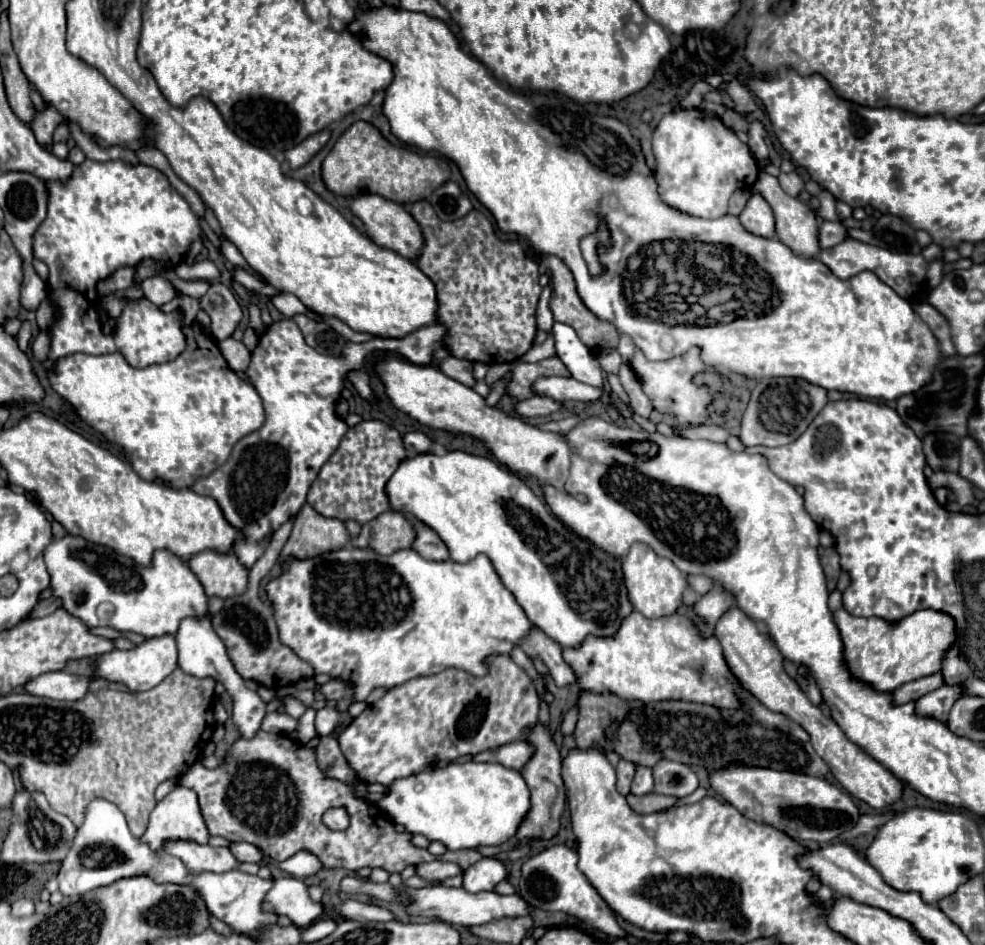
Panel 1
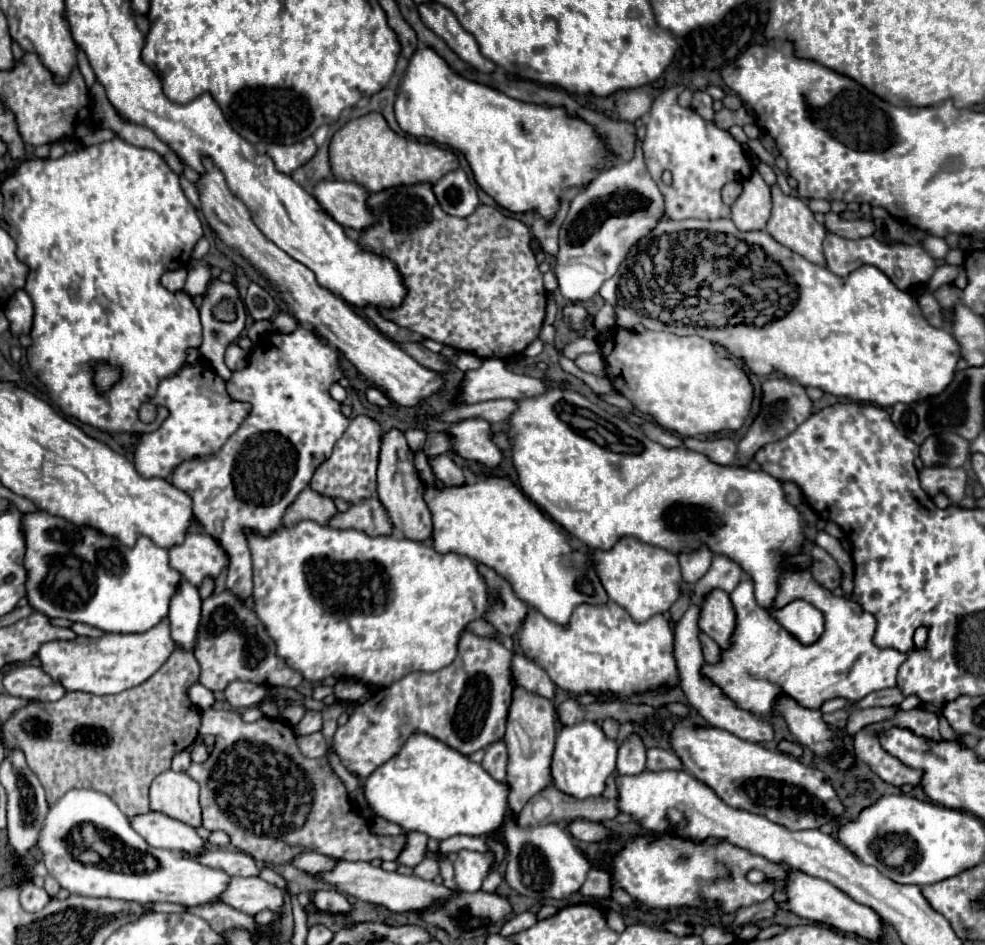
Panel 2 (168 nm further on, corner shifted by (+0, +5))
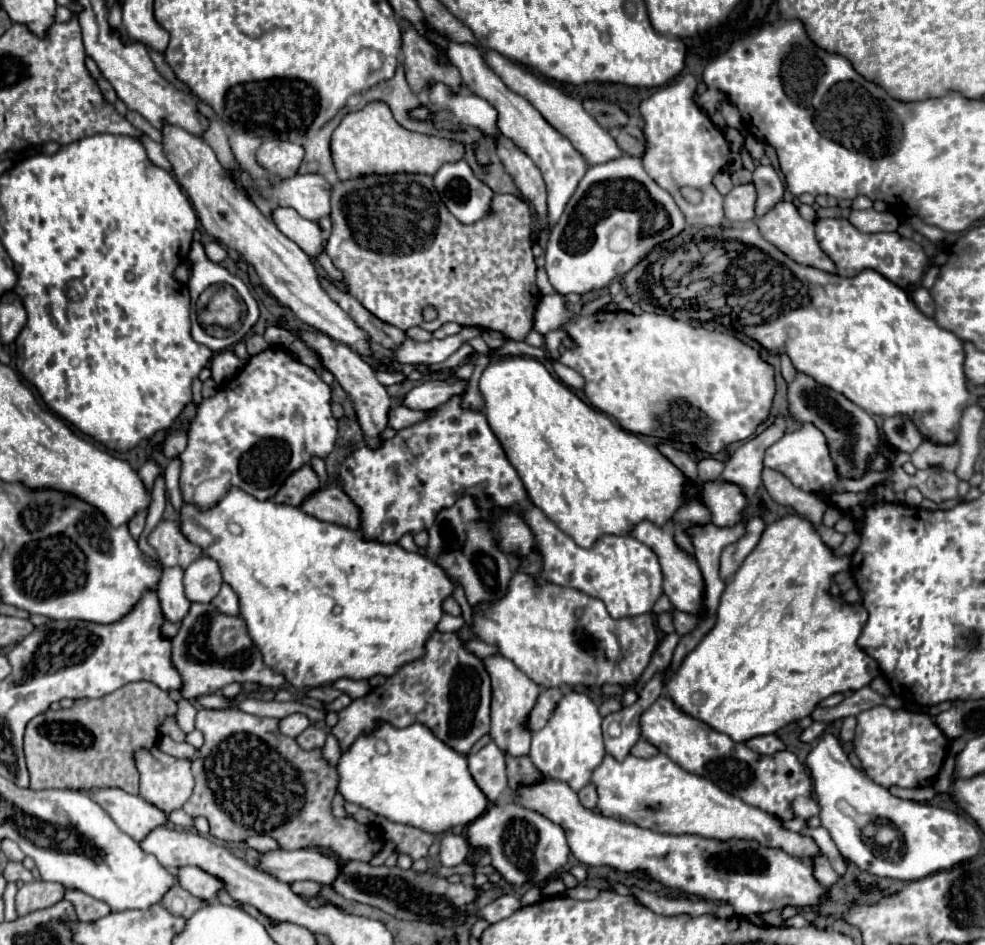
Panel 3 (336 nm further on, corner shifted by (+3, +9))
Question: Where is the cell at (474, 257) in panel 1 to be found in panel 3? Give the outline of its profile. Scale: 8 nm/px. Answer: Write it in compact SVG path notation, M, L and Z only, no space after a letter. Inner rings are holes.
M392 174L392 176L362 176L362 178L354 178L354 180L346 180L346 182L338 182L332 188L332 224L334 230L328 238L328 246L326 246L326 254L332 258L334 266L338 270L342 270L346 284L348 284L348 292L366 308L370 310L376 318L380 318L386 324L392 324L400 330L412 328L412 326L422 326L428 332L438 330L442 324L446 322L456 322L460 326L476 326L482 330L490 330L490 332L500 332L504 334L508 340L514 342L522 342L526 338L526 334L534 328L534 312L540 300L540 290L536 286L536 264L534 264L534 254L532 254L532 242L530 242L530 234L532 234L532 214L530 208L524 200L512 196L512 194L494 194L494 200L490 202L490 212L482 218L476 220L474 224L462 224L458 222L448 208L444 206L444 202L440 200L432 178L426 174ZM426 306L432 306L438 316L432 322L424 322L422 318L422 310Z

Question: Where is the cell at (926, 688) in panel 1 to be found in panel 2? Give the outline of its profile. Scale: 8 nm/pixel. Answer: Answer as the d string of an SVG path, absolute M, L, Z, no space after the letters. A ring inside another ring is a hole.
M887 688L867 694L863 700L857 702L859 708L873 708L873 706L895 706L903 702L903 694L899 688Z

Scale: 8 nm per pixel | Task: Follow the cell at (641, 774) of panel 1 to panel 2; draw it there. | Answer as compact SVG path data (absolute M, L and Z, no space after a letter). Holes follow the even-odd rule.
M639 734L627 736L617 754L617 772L619 774L637 774L645 770L645 746Z

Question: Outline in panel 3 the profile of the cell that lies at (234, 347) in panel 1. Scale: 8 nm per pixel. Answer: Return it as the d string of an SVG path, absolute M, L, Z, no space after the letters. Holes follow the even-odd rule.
M224 350L210 360L210 370L212 370L212 378L216 384L228 382L242 366L244 362L232 350Z

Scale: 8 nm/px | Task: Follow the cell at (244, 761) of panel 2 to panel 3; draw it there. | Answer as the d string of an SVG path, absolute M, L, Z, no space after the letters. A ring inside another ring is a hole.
M202 708L196 714L196 728L204 734L204 746L200 756L192 760L192 774L196 780L194 794L184 804L184 812L192 818L204 816L210 822L210 834L224 842L244 842L250 836L270 836L284 850L320 846L332 850L338 858L370 862L376 856L384 840L374 826L358 824L354 818L336 818L332 816L330 802L336 794L338 772L332 768L320 750L306 752L294 738L288 738L280 732L278 718L260 718L246 714L242 710L224 708L224 710L206 710Z

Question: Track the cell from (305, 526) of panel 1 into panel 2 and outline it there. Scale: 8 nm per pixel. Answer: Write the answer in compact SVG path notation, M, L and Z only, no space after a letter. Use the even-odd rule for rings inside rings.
M311 486L299 492L293 504L283 514L283 526L293 526L301 520L313 520L319 524L327 524L331 516L335 516L337 508L329 496L315 492Z

